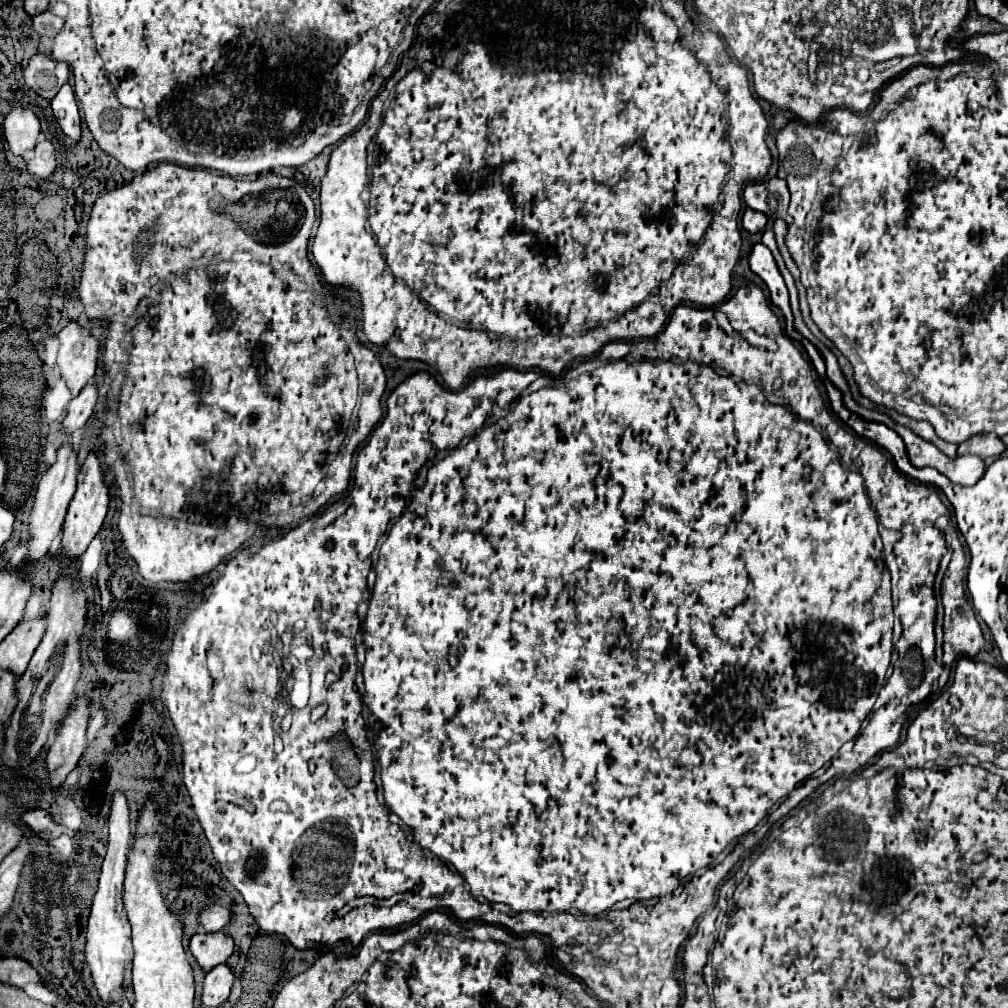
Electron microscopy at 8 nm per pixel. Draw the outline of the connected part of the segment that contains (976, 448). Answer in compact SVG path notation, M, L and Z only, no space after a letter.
M981 434L959 444L959 454L975 454L981 458L999 456L1003 450L1005 450L1005 444L995 434Z

